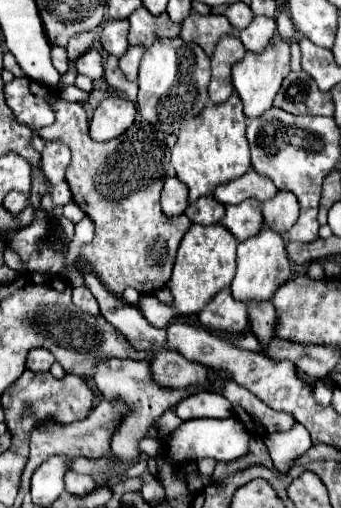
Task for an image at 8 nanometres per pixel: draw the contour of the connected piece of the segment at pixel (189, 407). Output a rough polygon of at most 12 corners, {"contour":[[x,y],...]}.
{"contour":[[198,391],[176,405],[180,419],[226,419],[228,399]]}

